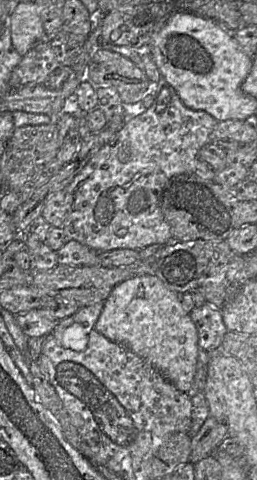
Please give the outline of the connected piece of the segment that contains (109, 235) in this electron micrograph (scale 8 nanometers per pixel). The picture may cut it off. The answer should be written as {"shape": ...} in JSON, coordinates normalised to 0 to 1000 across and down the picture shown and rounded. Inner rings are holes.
{"shape":[[[634,160],[615,173],[638,173],[623,181],[619,194],[603,204],[595,219],[556,238],[498,250],[451,277],[447,285],[401,304],[319,350],[319,354],[284,371],[276,381],[253,392],[257,413],[257,454],[241,477],[261,500],[296,500],[315,508],[381,525],[416,525],[451,519],[549,521],[584,510],[646,510],[677,500],[665,477],[623,431],[623,413],[634,392],[650,379],[685,365],[751,358],[751,335],[770,329],[774,313],[813,296],[813,283],[844,260],[848,252],[790,229],[747,229],[724,223],[693,200],[689,192],[665,181]]]}

